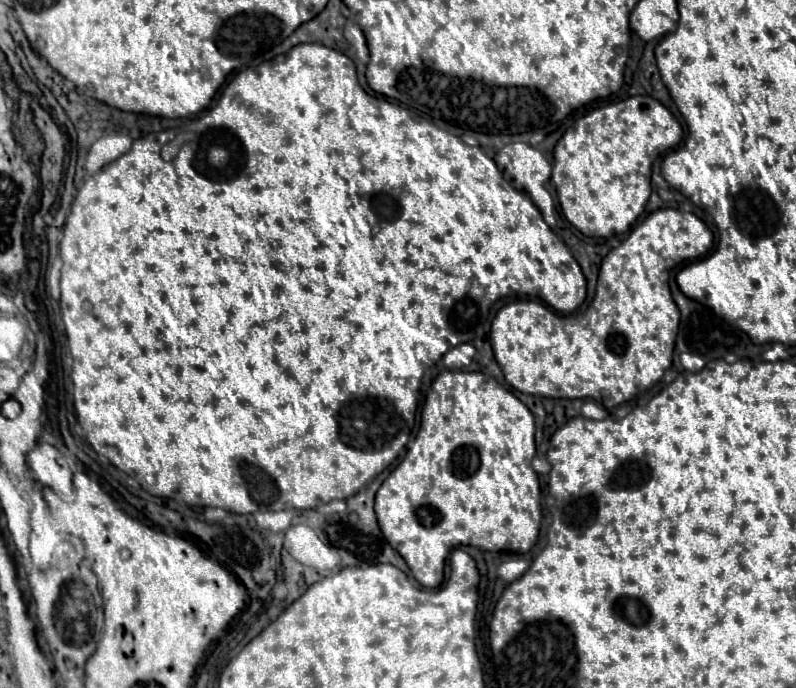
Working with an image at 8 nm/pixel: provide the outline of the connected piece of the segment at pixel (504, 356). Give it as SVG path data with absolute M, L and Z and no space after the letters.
M663 208L651 212L633 228L621 246L605 256L599 270L595 300L585 312L563 316L538 300L528 299L503 306L491 326L491 346L506 383L523 394L547 398L591 398L605 408L615 408L633 400L639 392L657 384L673 360L679 308L669 290L669 270L685 260L703 258L711 248L713 234L695 214Z

